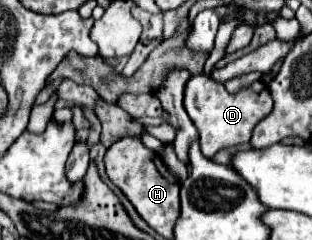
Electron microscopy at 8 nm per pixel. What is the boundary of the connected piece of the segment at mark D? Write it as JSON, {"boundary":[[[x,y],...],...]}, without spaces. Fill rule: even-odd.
{"boundary":[[[199,73],[193,75],[185,85],[185,111],[199,129],[201,153],[207,159],[213,159],[215,153],[233,145],[245,145],[251,139],[253,127],[273,109],[273,99],[265,83],[257,81],[249,89],[243,89],[235,95],[227,93],[225,85],[215,83],[211,77]]]}

